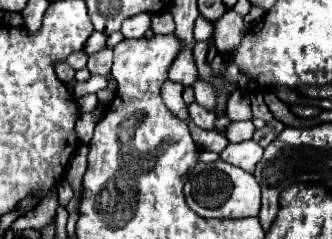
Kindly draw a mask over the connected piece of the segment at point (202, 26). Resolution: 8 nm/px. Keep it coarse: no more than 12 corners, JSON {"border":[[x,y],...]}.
{"border":[[202,16],[196,18],[194,38],[210,40],[212,28]]}

